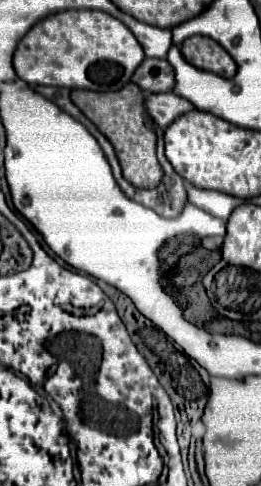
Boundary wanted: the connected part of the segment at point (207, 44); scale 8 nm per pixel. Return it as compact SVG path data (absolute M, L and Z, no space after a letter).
M199 35L189 37L181 45L181 53L197 69L217 73L225 79L237 73L237 63L231 59L231 55L217 41L209 37L199 37Z

